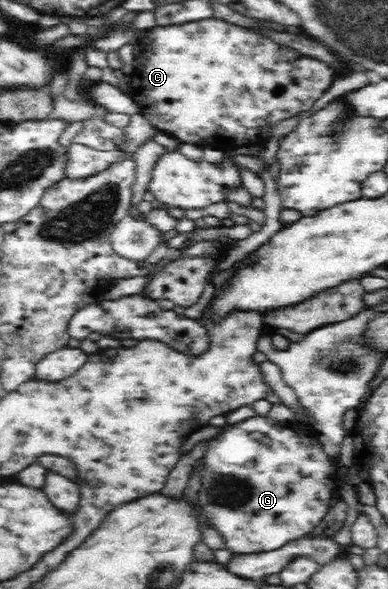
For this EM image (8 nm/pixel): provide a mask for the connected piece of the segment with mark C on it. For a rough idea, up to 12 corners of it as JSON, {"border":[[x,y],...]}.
{"border":[[223,20],[145,30],[130,97],[204,145],[269,128],[334,82]]}

